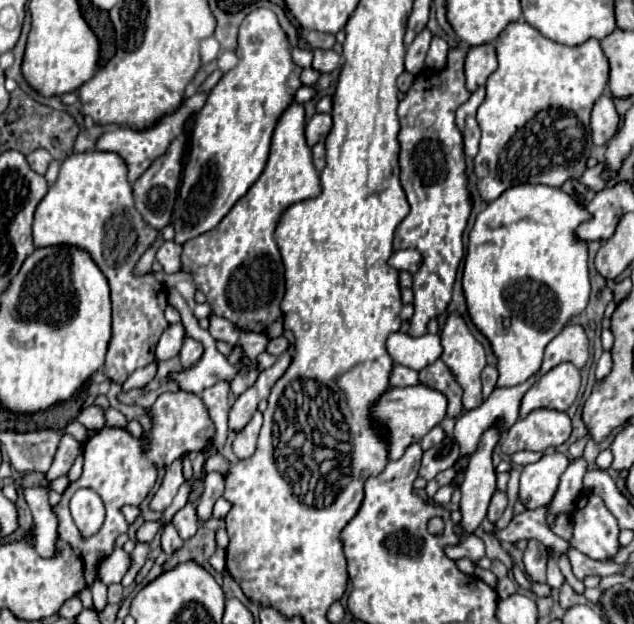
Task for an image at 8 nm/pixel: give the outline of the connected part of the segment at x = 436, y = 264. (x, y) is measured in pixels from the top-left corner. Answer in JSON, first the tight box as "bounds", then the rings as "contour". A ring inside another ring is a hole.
{"bounds":[393,46,471,338],"contour":[[[467,46],[449,48],[445,68],[439,72],[425,70],[417,74],[397,110],[401,122],[401,130],[397,134],[401,144],[399,178],[411,212],[397,226],[393,246],[417,248],[423,256],[423,264],[413,276],[415,314],[407,330],[407,334],[413,338],[427,334],[427,322],[447,310],[455,274],[463,258],[463,230],[467,228],[471,202],[465,174],[467,166],[463,154],[463,136],[455,124],[455,110],[471,96],[471,92],[465,88],[463,74],[467,52]]]}

